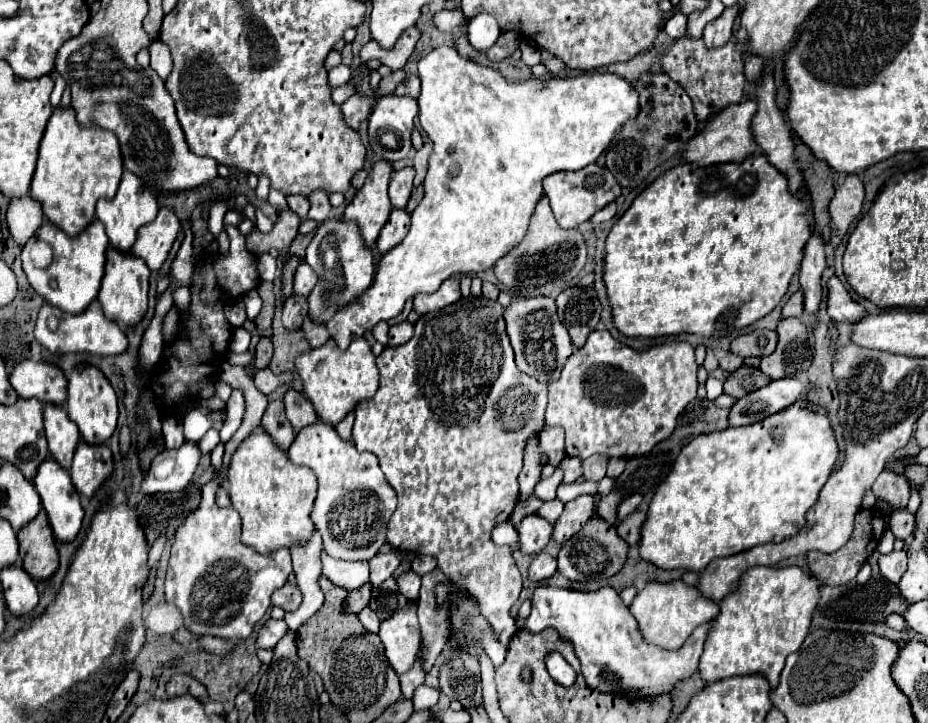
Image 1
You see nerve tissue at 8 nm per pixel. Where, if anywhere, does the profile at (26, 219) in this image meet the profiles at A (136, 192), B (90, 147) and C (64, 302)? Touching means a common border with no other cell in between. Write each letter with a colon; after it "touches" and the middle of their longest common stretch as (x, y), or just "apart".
A: apart
B: touches (40, 203)
C: touches (37, 229)

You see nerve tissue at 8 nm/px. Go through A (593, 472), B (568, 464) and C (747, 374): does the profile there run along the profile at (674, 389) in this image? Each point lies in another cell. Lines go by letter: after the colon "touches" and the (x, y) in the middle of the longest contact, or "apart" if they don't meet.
A: touches (597, 454)
B: touches (575, 456)
C: apart

